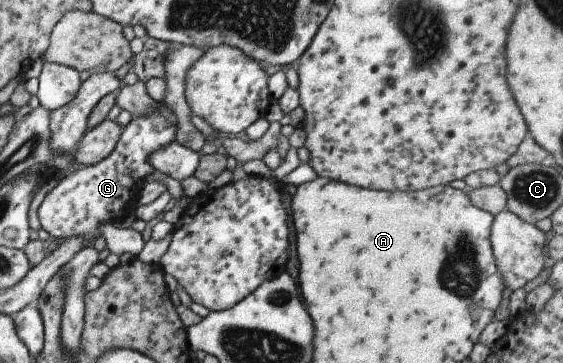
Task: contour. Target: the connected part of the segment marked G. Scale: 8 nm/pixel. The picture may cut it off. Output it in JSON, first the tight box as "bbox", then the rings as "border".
{"bbox":[36,98,176,246],"border":[[[163,98],[154,101],[152,112],[142,114],[138,118],[131,117],[129,122],[122,127],[114,150],[104,160],[100,160],[94,166],[77,166],[64,175],[64,178],[44,195],[36,210],[40,228],[47,232],[52,240],[64,242],[68,238],[82,236],[82,240],[84,242],[88,240],[88,245],[91,246],[92,241],[100,236],[100,224],[110,224],[111,221],[121,220],[135,210],[136,196],[138,196],[141,184],[144,183],[144,178],[156,171],[152,170],[152,166],[148,164],[148,156],[152,156],[152,152],[156,152],[158,148],[162,148],[174,140],[174,126],[176,126],[176,116],[164,104]]]}

